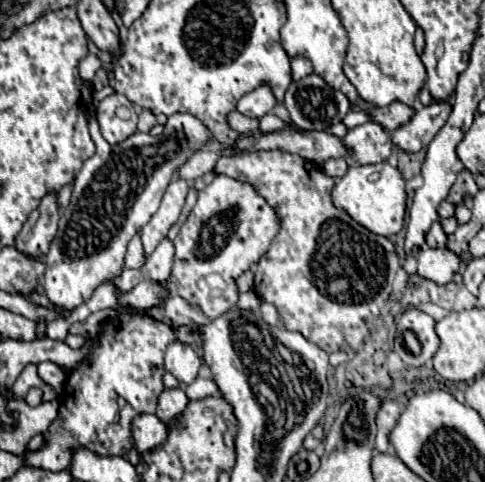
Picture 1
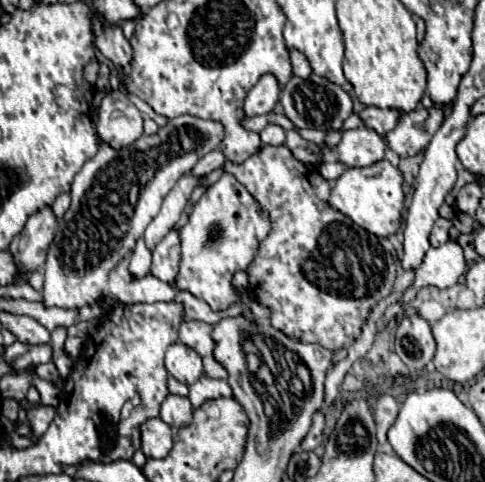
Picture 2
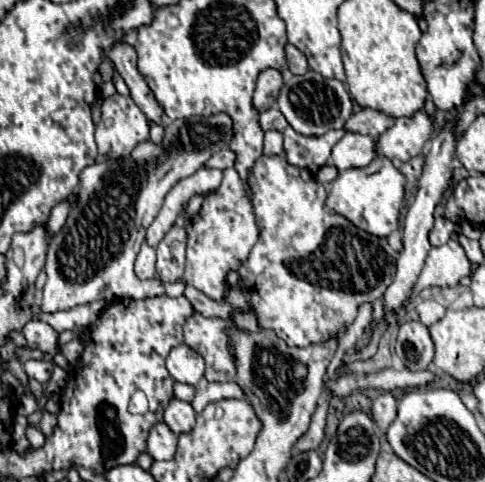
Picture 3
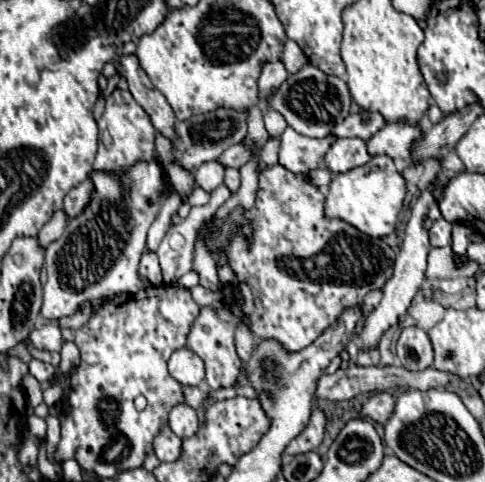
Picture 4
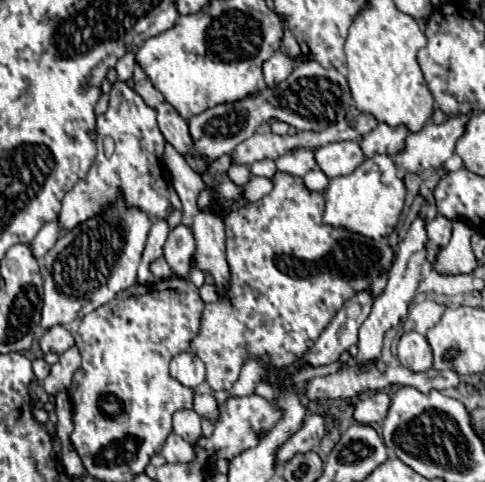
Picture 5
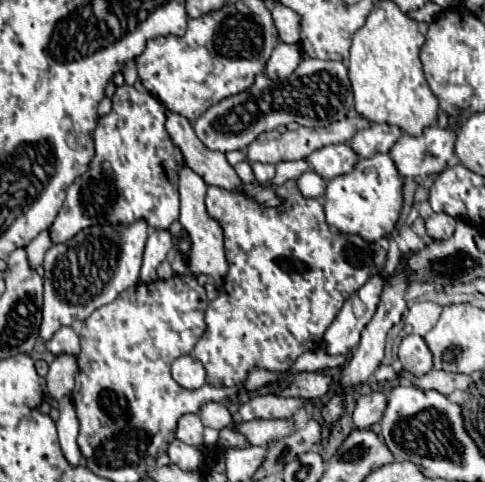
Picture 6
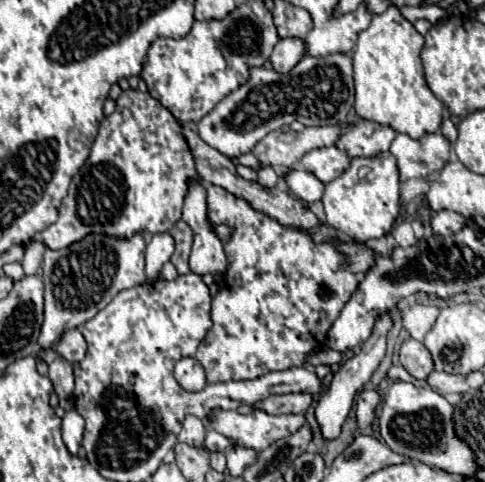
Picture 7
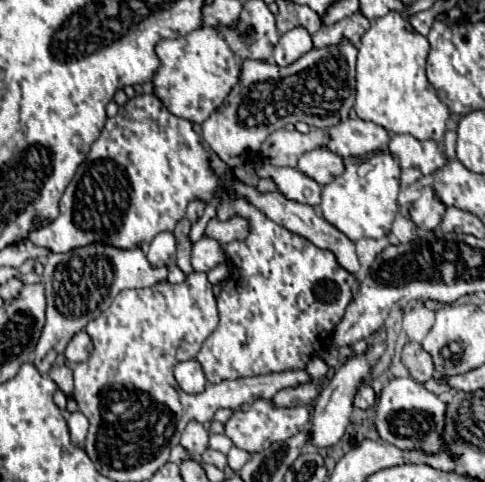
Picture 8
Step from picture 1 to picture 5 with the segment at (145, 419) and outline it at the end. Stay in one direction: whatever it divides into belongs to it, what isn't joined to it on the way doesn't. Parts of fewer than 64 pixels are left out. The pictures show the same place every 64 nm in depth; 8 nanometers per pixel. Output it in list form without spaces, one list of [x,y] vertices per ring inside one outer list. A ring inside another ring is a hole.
[[[170,432],[160,450],[160,456],[166,462],[188,462],[188,460],[192,460],[192,446],[186,440],[182,440],[180,436],[176,436],[174,432]]]

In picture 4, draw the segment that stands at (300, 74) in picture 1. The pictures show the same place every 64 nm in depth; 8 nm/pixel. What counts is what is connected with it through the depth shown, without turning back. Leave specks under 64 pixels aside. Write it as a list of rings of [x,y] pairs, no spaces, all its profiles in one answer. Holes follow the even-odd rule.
[[[288,40],[286,44],[284,44],[284,54],[282,54],[282,62],[284,62],[284,66],[286,66],[286,70],[288,72],[298,72],[308,60],[306,60],[306,56],[304,56],[304,52],[298,48],[298,44],[296,42],[292,42],[292,40]]]

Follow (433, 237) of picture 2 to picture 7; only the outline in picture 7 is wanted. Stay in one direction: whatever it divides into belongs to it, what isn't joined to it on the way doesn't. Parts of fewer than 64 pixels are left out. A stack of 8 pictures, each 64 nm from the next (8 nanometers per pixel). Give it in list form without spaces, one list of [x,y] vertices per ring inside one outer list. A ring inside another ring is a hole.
[[[440,210],[438,214],[434,214],[430,218],[430,228],[432,232],[436,234],[442,234],[442,236],[450,236],[450,234],[456,234],[464,224],[468,224],[468,220],[456,212],[448,212],[448,210]]]

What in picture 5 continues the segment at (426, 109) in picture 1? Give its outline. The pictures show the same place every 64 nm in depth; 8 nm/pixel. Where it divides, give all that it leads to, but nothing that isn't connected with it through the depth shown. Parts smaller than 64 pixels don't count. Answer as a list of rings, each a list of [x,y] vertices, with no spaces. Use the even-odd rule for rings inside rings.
[[[378,124],[376,132],[370,132],[368,136],[364,136],[360,146],[364,148],[364,154],[368,158],[372,158],[374,154],[396,156],[398,152],[402,152],[408,136],[410,136],[410,130],[406,126]]]

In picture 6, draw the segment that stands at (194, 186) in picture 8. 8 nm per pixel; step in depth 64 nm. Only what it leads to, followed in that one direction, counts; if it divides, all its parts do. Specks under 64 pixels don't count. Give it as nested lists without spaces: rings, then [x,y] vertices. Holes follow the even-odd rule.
[[[118,86],[110,114],[98,120],[94,130],[96,156],[88,172],[74,180],[50,234],[52,240],[70,240],[82,228],[94,224],[130,224],[144,218],[150,228],[168,228],[178,218],[180,196],[176,192],[176,168],[184,160],[164,132],[164,108],[134,86]]]

